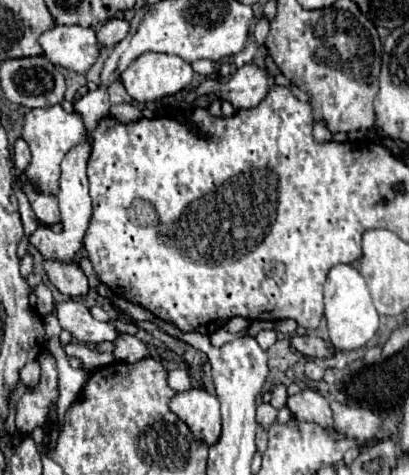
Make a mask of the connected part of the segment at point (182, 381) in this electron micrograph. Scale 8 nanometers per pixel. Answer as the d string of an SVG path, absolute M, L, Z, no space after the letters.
M173 370L167 376L167 382L173 390L189 390L191 388L191 374L189 370Z

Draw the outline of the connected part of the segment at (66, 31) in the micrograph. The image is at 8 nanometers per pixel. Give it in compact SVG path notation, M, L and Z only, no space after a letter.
M53 26L51 30L43 32L39 36L39 46L43 48L43 56L57 64L57 66L65 66L69 70L77 70L79 74L85 74L95 60L99 58L99 44L95 38L95 30L93 28L83 28L83 26Z

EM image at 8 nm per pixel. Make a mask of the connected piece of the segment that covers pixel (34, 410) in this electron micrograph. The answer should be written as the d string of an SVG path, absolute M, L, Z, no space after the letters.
M43 352L39 358L41 375L39 386L33 392L25 392L23 398L17 402L17 416L15 426L19 432L27 434L33 432L35 426L45 426L49 406L57 402L57 366L55 358Z

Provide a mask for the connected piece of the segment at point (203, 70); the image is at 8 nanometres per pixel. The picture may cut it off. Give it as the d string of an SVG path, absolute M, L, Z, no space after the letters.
M195 60L195 62L191 64L191 68L193 68L197 74L201 74L201 76L209 76L209 74L215 72L215 64L213 64L211 60Z

